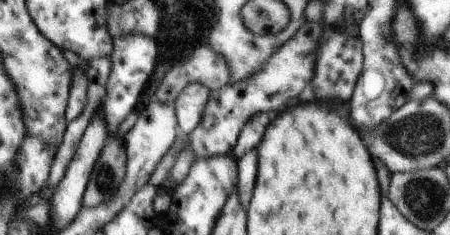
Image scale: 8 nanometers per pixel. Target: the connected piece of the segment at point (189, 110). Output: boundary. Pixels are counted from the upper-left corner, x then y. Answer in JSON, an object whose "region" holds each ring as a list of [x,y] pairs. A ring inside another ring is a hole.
{"region":[[[198,83],[185,87],[181,94],[178,94],[174,107],[180,132],[189,135],[197,128],[209,97],[210,90]]]}

